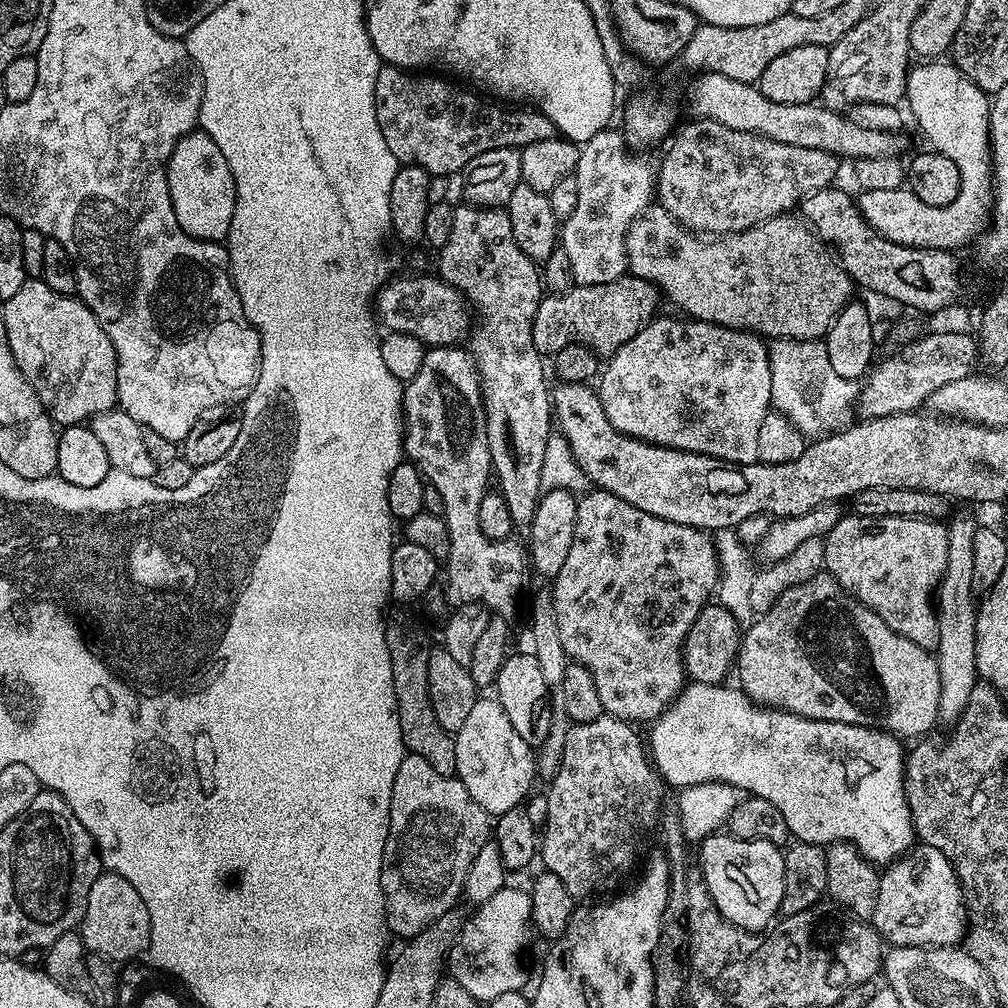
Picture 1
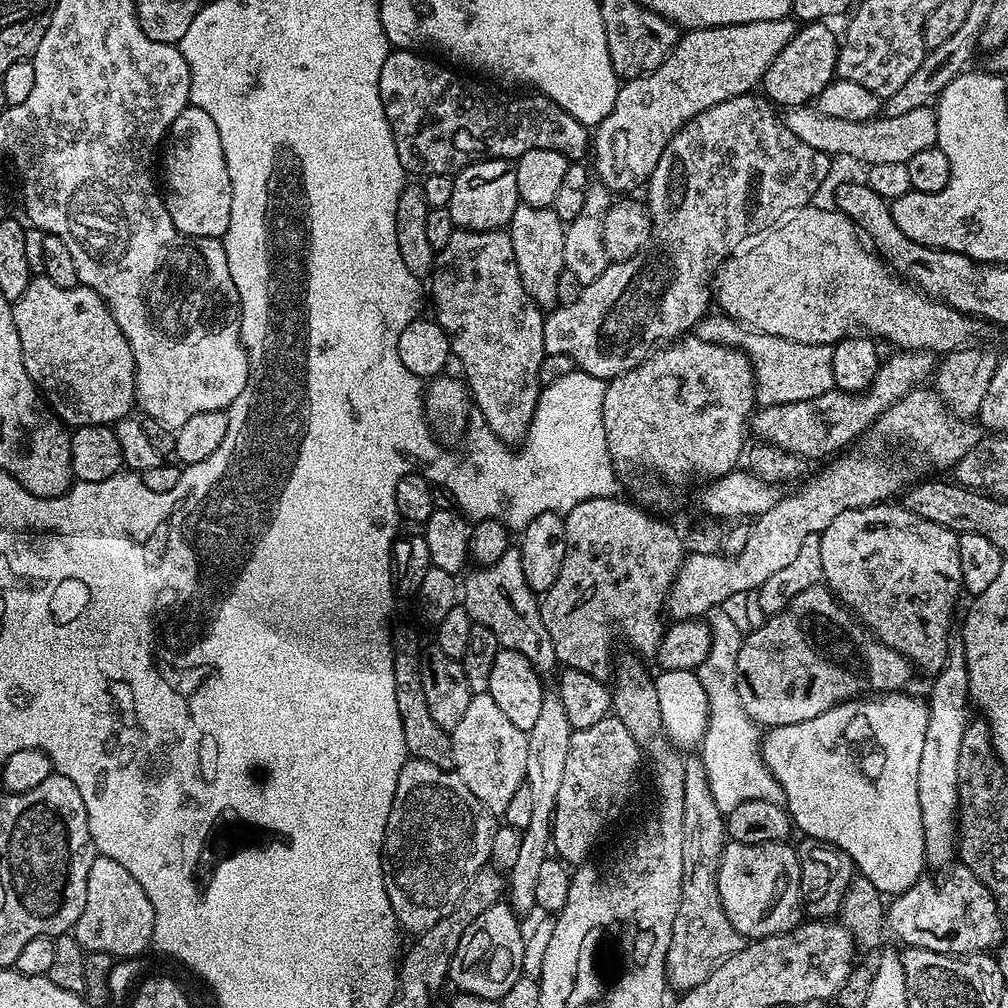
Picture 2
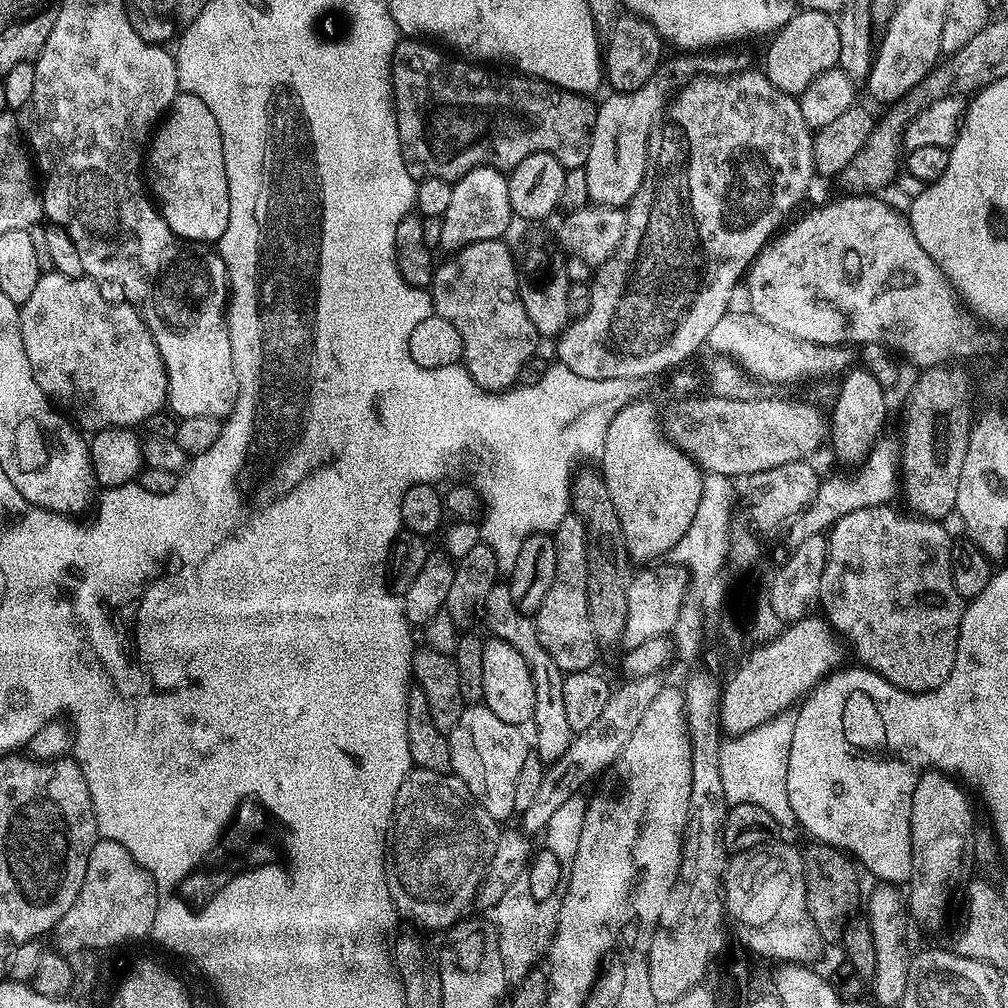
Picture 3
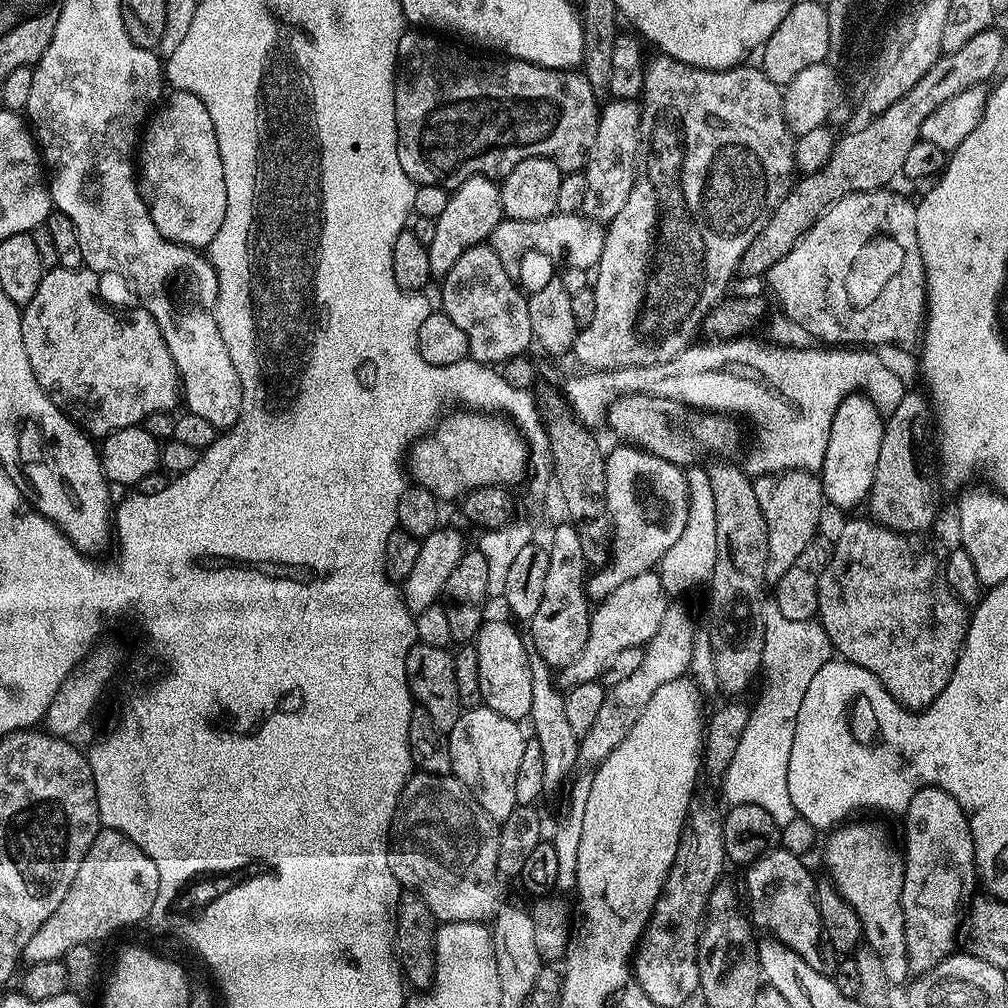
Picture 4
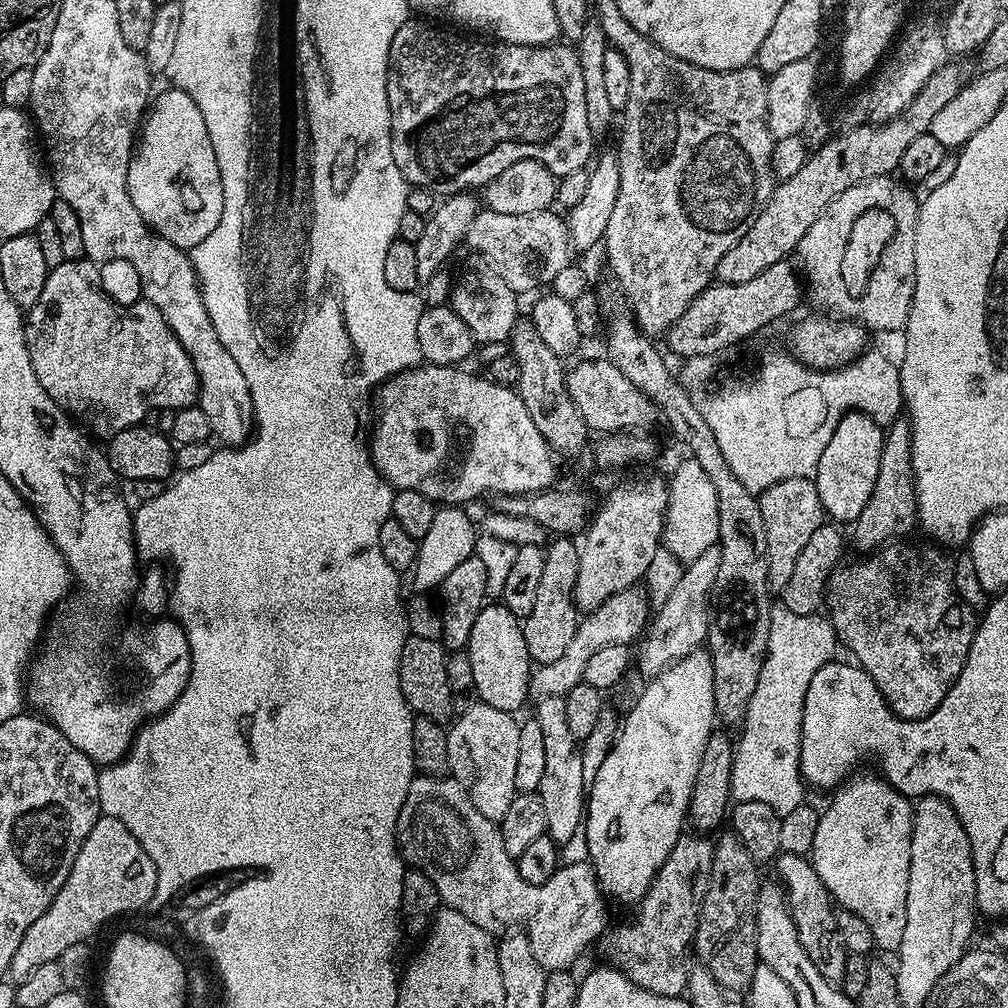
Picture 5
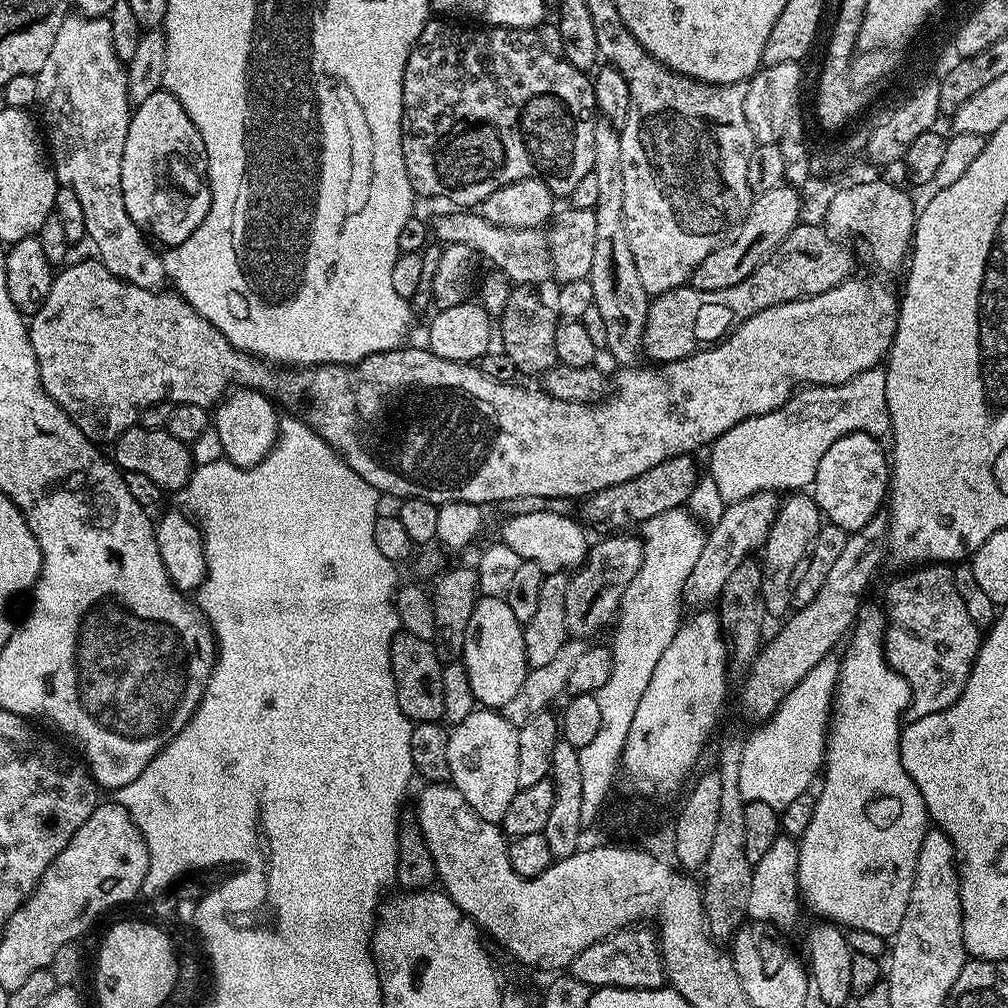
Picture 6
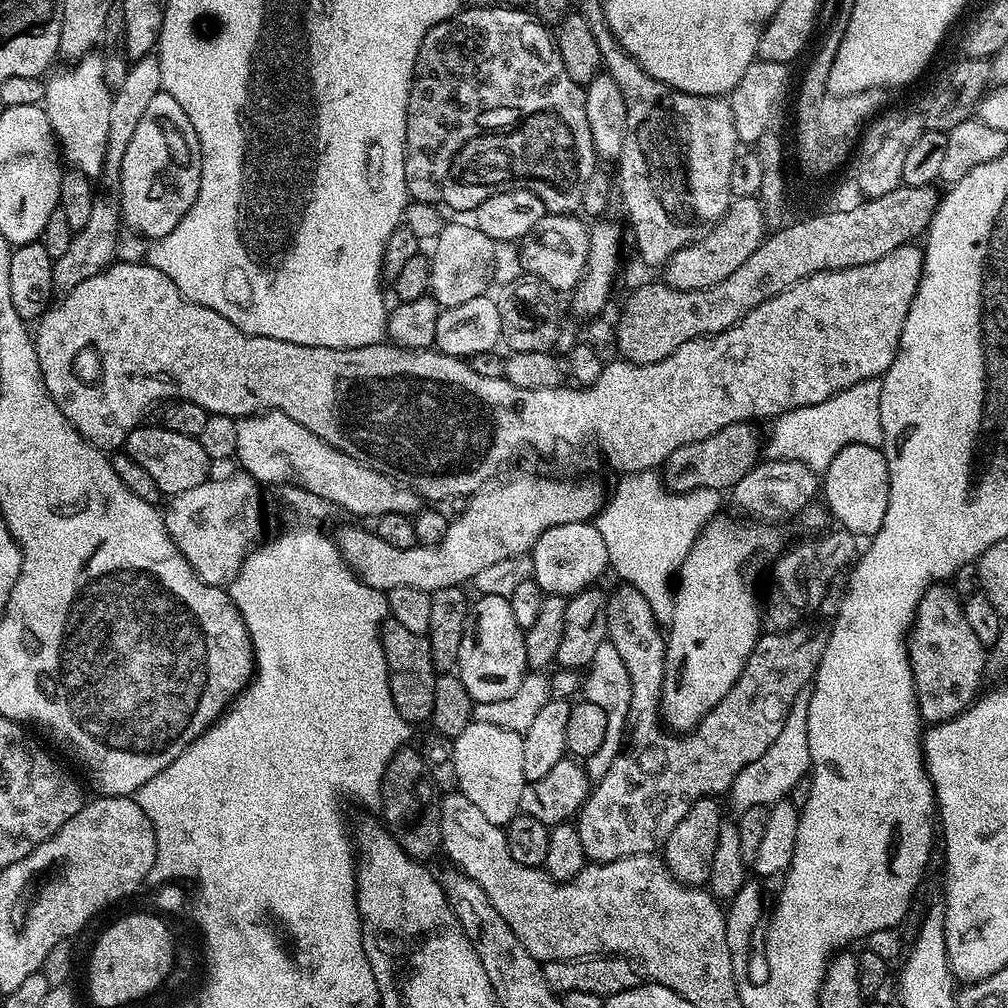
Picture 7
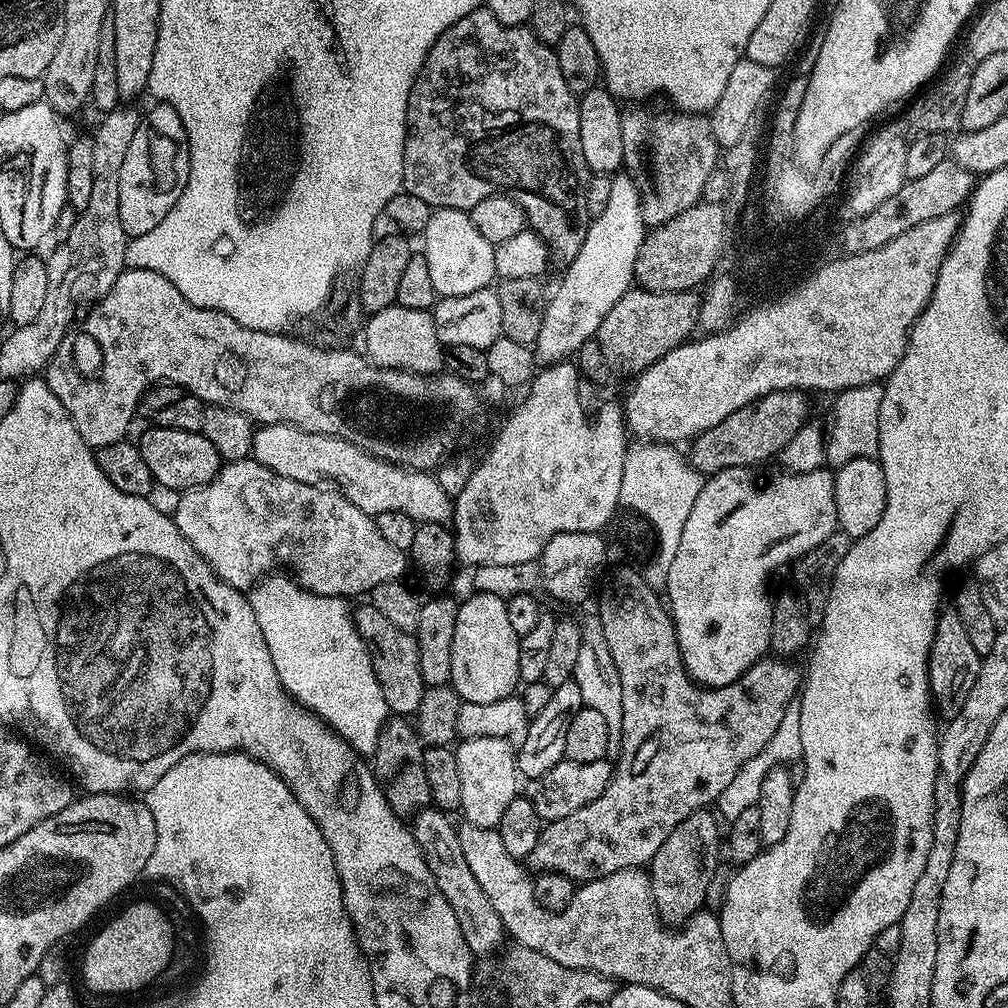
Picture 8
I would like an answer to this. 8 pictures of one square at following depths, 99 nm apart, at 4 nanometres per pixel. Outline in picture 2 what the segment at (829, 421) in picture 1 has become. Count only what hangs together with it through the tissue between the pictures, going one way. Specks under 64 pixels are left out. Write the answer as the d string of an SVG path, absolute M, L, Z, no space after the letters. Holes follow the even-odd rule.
M723 314L705 315L698 321L694 334L702 342L724 344L727 348L738 348L748 355L752 373L756 379L755 403L760 408L782 406L784 403L805 402L817 398L834 388L832 349L830 344L803 344L790 342L786 338L757 332L737 320Z

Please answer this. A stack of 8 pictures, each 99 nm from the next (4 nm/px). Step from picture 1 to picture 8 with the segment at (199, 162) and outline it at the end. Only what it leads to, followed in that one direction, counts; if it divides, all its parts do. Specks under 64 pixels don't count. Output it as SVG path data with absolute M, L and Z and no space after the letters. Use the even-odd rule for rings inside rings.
M156 102L151 106L148 113L141 115L140 125L126 153L126 162L122 162L120 213L122 230L130 238L150 234L150 230L170 214L190 178L190 150L182 118L178 118L168 104Z

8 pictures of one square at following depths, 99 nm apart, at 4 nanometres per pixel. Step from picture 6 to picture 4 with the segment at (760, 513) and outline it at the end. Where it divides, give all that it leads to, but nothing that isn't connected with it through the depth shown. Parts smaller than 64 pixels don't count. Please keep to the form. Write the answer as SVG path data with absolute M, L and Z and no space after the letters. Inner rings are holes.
M676 604L669 607L668 614L662 618L654 638L645 645L644 658L639 670L631 674L627 679L609 687L605 691L601 709L598 717L590 726L590 730L582 736L579 746L577 761L583 766L598 766L617 748L630 732L631 726L641 717L654 691L664 686L667 682L681 679L689 668L690 655L693 653L693 634L695 623L684 610L679 610Z

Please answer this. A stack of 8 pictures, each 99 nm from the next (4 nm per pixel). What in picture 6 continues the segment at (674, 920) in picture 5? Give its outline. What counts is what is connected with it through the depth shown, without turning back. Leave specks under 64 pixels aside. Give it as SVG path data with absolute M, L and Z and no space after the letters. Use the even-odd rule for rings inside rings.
M629 926L610 933L606 938L586 946L582 954L573 958L570 975L578 982L597 988L650 988L665 987L664 959L660 957L660 941L657 933L644 926Z

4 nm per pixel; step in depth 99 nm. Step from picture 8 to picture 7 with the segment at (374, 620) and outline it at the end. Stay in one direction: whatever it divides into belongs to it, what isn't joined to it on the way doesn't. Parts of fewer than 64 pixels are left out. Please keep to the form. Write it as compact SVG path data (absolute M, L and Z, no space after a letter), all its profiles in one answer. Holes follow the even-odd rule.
M387 619L380 625L380 641L386 654L390 690L394 698L394 706L398 706L398 714L413 726L431 721L434 710L434 686L438 675L434 666L434 658L430 654L430 642L427 635L413 634L402 622Z

